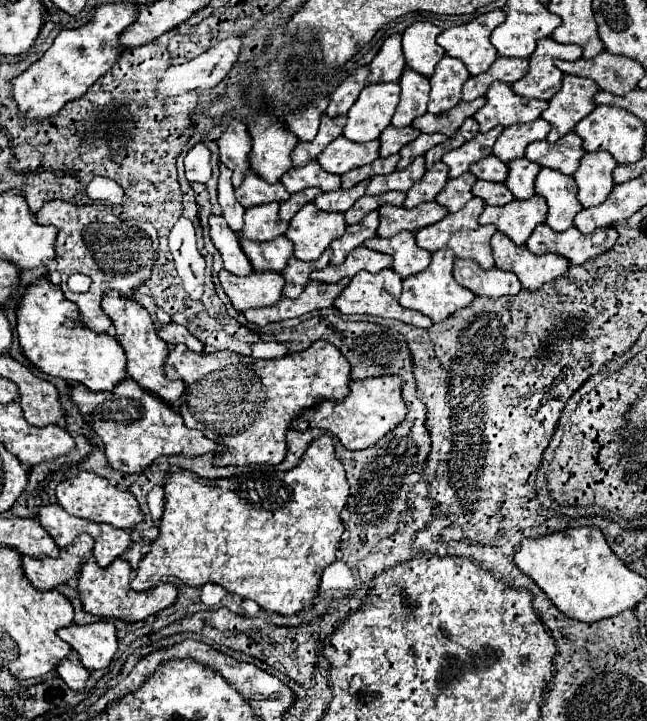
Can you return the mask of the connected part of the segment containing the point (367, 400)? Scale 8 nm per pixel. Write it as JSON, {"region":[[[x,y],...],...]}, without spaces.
{"region":[[[382,375],[364,381],[352,381],[350,395],[344,401],[324,401],[314,409],[304,411],[296,419],[298,431],[326,429],[332,431],[340,443],[350,451],[360,451],[376,445],[384,435],[388,435],[406,417],[406,403],[402,399],[402,385],[398,375]]]}

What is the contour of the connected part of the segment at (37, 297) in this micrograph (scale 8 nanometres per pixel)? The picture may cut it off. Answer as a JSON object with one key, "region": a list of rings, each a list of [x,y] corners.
{"region":[[[48,279],[34,281],[26,293],[22,295],[22,301],[18,305],[18,339],[22,353],[42,371],[54,377],[62,377],[68,383],[82,383],[92,391],[112,391],[120,381],[124,381],[126,375],[126,357],[124,349],[114,341],[112,335],[98,335],[90,333],[90,329],[78,319],[76,303],[68,301],[58,285],[50,283]]]}

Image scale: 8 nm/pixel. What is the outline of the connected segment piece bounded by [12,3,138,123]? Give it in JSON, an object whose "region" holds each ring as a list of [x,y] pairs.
{"region":[[[106,3],[96,9],[96,17],[90,23],[80,29],[62,31],[54,45],[12,81],[12,99],[18,105],[20,119],[42,123],[56,117],[68,101],[80,99],[118,61],[118,35],[136,19],[136,13],[134,3]]]}

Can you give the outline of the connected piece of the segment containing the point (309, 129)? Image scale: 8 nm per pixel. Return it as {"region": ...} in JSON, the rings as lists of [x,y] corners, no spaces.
{"region":[[[310,107],[306,111],[300,111],[296,115],[290,115],[286,121],[288,121],[288,129],[300,141],[312,141],[316,137],[316,133],[318,133],[320,117],[322,117],[322,111],[318,111],[316,107]]]}

